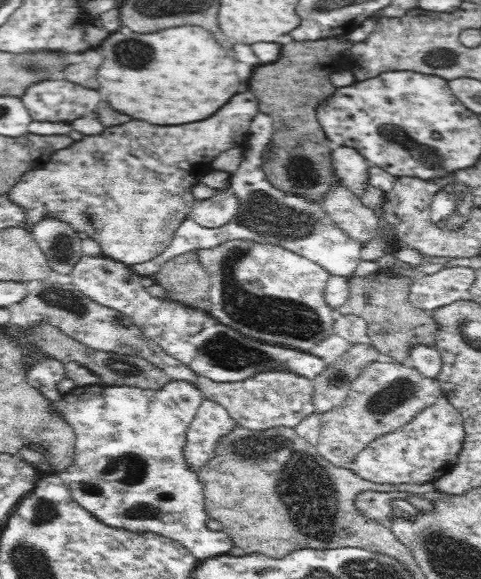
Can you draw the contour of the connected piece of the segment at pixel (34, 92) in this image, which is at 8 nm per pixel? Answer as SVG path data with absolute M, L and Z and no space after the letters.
M40 77L38 83L26 87L22 103L26 105L32 121L68 123L80 119L96 109L102 95L94 89L74 85L66 79L50 81Z

